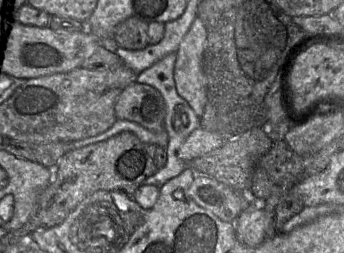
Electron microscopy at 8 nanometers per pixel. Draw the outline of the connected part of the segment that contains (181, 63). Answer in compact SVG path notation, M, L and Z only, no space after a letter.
M196 18L176 51L174 81L178 94L201 118L207 103L207 78L203 71L203 54L207 31Z

